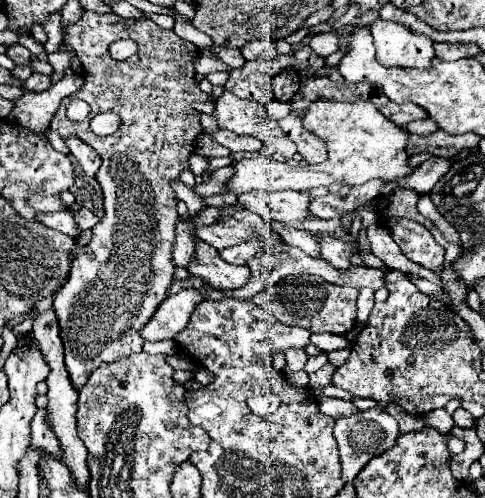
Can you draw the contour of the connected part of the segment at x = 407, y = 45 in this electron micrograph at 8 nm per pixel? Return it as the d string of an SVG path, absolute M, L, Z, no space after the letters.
M378 18L370 32L376 46L376 60L388 68L430 68L436 58L428 36L414 34L396 22Z

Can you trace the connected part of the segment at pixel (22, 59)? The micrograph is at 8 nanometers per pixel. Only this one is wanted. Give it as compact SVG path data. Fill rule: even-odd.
M12 44L6 52L8 58L12 58L16 64L28 64L28 48L24 48L22 44Z

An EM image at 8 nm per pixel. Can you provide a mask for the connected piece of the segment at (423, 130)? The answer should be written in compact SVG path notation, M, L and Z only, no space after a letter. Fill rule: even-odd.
M426 118L426 120L414 120L406 128L408 128L408 132L420 134L420 136L426 136L426 134L432 134L434 130L438 130L438 126L430 118Z

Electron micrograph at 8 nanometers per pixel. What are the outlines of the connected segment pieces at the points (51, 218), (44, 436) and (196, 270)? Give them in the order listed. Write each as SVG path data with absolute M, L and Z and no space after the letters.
M70 210L44 214L44 216L40 216L40 220L38 220L38 222L46 224L48 228L54 228L54 230L58 230L58 232L64 232L64 234L68 234L68 236L72 236L72 238L82 236L82 230L80 230L80 228L78 228L78 224L74 222L74 216L72 216L72 212L70 212Z
M38 410L32 426L30 426L30 440L32 440L32 448L48 454L48 456L62 456L60 452L60 442L56 440L56 436L52 436L52 430L48 428L46 422L46 410Z
M196 236L194 242L196 242L194 250L196 260L192 258L192 262L188 264L188 272L192 276L206 280L206 284L216 290L234 290L244 286L244 282L248 282L250 276L248 266L234 266L224 262L212 246L208 246L204 240Z

